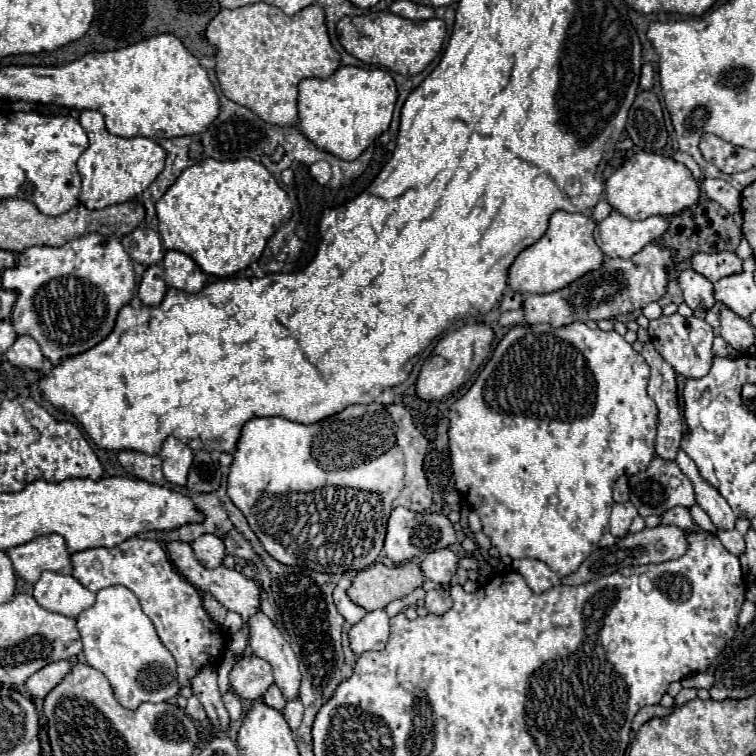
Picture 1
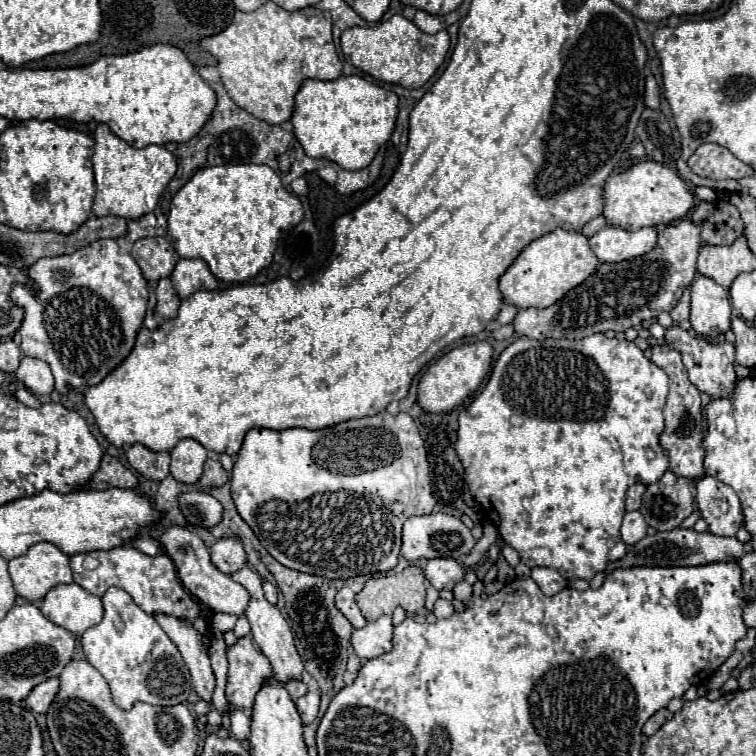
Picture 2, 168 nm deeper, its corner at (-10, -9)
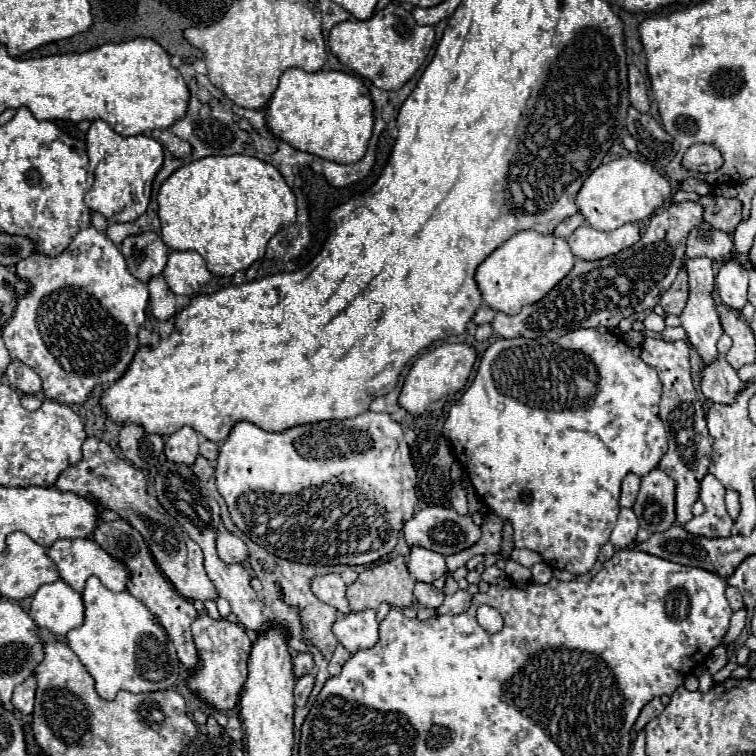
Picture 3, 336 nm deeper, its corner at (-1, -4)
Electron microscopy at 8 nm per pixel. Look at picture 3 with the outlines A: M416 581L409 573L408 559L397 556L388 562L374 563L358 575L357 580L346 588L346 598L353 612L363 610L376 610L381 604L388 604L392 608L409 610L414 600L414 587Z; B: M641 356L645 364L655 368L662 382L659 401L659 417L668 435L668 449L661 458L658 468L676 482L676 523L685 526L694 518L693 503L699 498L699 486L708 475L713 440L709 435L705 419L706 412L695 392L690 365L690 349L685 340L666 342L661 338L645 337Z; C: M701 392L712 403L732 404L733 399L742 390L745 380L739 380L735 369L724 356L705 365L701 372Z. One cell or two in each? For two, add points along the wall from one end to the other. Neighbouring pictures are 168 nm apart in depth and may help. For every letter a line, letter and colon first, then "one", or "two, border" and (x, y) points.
A: one
B: one
C: one

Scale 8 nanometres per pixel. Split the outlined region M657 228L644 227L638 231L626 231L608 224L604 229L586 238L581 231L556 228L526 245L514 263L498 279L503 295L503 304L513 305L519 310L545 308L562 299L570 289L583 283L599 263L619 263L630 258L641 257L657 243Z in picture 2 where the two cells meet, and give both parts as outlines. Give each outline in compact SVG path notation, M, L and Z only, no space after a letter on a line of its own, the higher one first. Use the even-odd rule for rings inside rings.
M608 224L588 238L590 250L600 263L619 263L641 257L657 243L657 228L644 227L638 231L626 231Z
M556 228L526 245L500 276L498 287L503 295L503 304L513 305L519 310L550 307L570 289L583 283L599 263L600 260L590 250L588 238L581 231Z

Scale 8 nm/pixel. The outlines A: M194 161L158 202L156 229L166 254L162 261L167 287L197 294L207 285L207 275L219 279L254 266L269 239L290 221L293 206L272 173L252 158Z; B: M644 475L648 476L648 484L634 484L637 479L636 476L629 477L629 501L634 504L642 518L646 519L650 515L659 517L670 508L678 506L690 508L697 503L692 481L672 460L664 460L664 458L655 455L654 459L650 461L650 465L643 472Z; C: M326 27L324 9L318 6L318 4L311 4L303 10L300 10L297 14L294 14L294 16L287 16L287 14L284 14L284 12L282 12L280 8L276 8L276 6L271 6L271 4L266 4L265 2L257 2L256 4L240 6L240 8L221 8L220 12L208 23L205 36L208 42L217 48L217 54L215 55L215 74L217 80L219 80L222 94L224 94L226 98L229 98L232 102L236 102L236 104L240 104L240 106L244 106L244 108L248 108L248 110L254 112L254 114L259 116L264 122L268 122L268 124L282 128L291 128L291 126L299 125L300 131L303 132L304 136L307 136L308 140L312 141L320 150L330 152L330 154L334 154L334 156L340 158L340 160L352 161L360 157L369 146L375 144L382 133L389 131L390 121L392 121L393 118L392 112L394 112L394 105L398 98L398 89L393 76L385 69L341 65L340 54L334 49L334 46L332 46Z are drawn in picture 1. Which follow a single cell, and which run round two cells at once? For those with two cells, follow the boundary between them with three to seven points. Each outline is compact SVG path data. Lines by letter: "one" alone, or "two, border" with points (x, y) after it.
A: two, border (167, 251), (170, 249), (183, 251), (206, 275)
B: one
C: two, border (341, 65), (327, 77), (306, 77), (298, 85), (296, 107), (299, 124)

